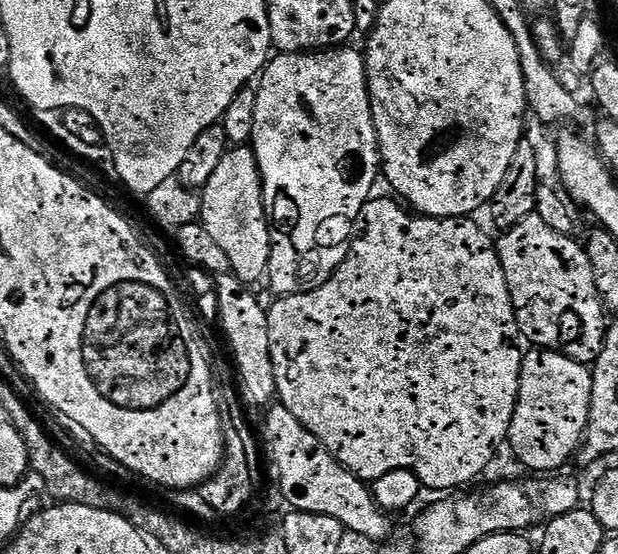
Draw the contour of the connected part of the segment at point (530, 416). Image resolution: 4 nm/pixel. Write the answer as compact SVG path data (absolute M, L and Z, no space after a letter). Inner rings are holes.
M530 348L525 351L522 359L522 375L520 376L520 388L518 389L518 403L514 409L512 416L512 424L510 425L510 433L508 435L508 446L514 449L514 454L530 469L530 472L558 472L562 465L569 460L570 457L579 453L580 447L584 441L586 426L590 422L590 397L592 396L592 380L594 375L591 367L584 362L577 362L568 356L564 356L555 350L543 350L541 348Z

